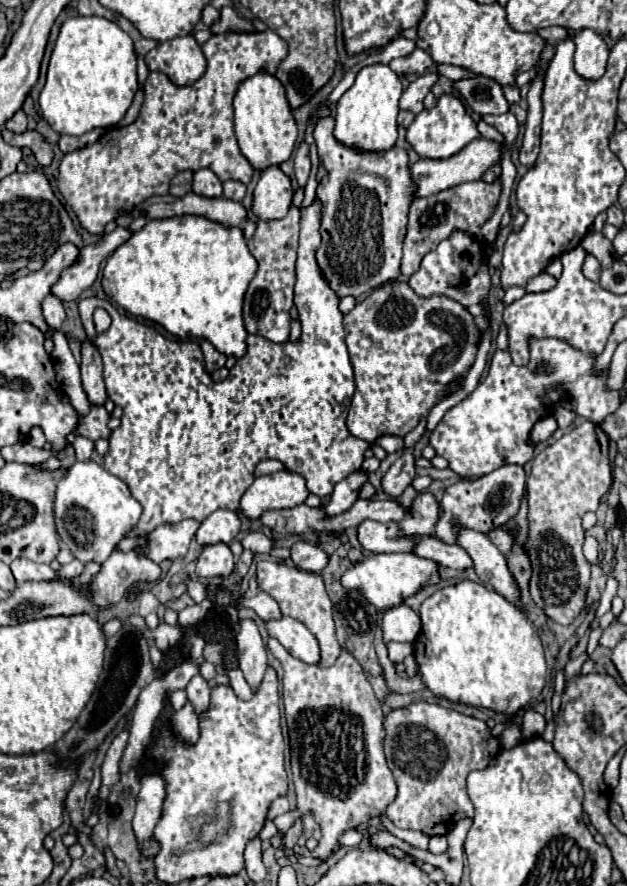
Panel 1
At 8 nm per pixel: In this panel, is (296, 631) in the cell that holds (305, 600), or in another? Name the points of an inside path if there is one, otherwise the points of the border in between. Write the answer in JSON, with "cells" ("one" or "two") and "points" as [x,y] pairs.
{"cells":"two","points":[[283,615],[303,622],[304,626],[316,636],[319,645],[321,645],[321,660],[318,665]]}

